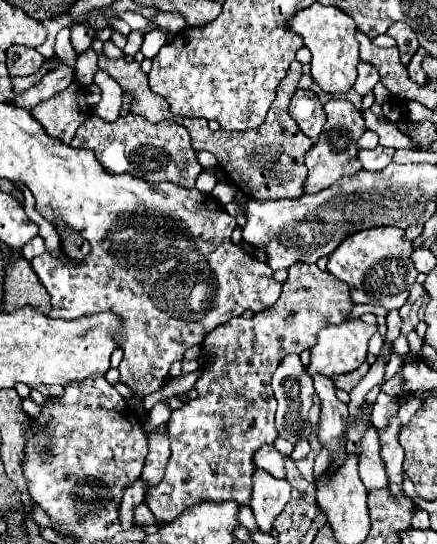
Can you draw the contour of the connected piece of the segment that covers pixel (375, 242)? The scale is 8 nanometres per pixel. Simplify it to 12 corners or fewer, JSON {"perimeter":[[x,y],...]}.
{"perimeter":[[401,228],[339,244],[327,270],[355,304],[401,308],[417,278]]}

